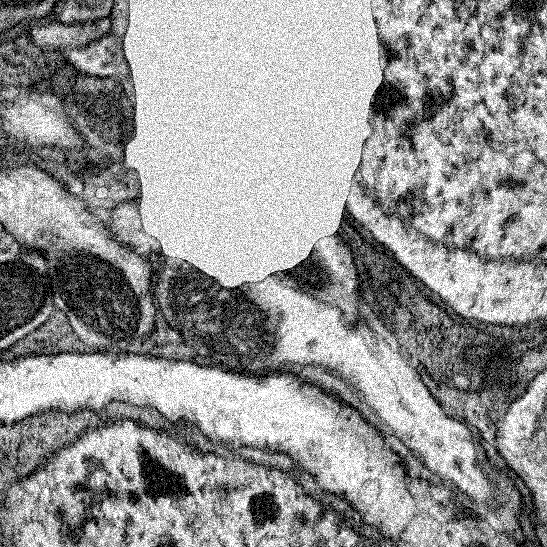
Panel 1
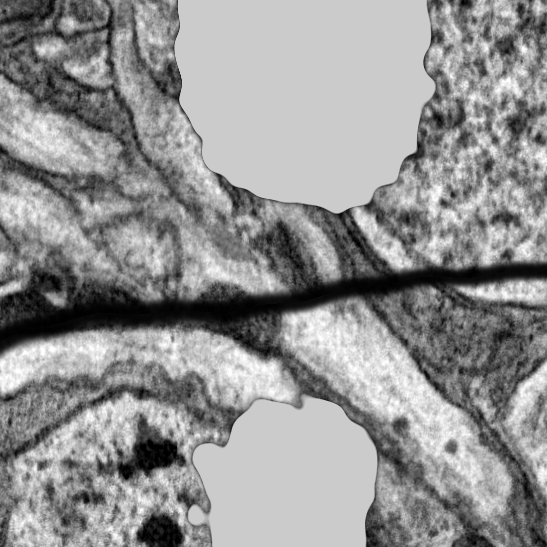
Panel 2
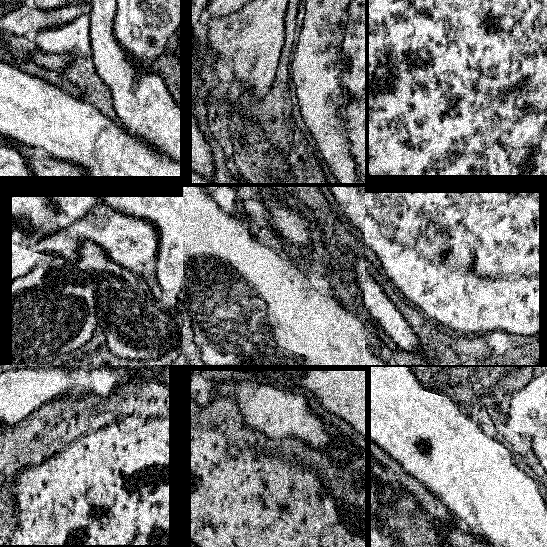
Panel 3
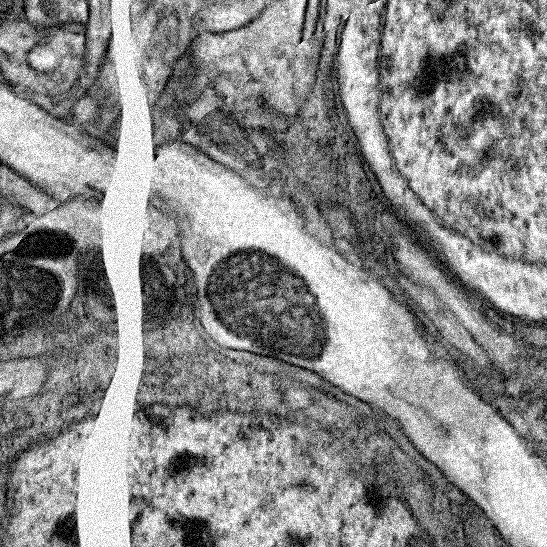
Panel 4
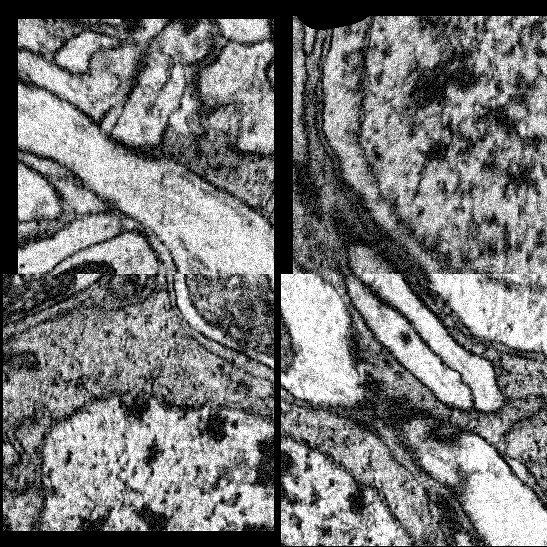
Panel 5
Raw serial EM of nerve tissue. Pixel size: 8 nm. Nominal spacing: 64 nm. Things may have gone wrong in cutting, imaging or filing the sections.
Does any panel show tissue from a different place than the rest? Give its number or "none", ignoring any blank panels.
none

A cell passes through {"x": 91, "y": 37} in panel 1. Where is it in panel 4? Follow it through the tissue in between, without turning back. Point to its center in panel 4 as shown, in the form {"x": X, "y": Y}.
{"x": 9, "y": 37}

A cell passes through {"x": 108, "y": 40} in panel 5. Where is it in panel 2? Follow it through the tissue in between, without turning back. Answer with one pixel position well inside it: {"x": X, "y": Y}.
{"x": 95, "y": 71}

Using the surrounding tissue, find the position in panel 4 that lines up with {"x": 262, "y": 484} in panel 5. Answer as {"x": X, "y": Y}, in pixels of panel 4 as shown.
{"x": 295, "y": 489}

